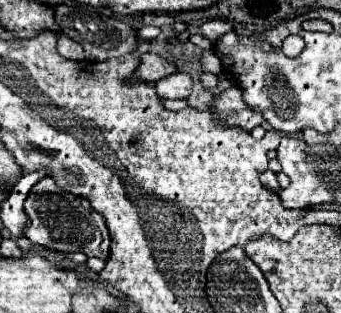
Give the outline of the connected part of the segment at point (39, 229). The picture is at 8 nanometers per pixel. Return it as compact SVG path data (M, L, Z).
M44 176L38 184L34 184L24 206L26 206L26 214L30 218L24 236L30 242L44 246L44 248L50 248L50 250L84 252L86 256L96 256L102 260L108 258L110 236L108 236L108 228L104 224L104 218L98 212L94 212L84 198L56 188L52 178Z

